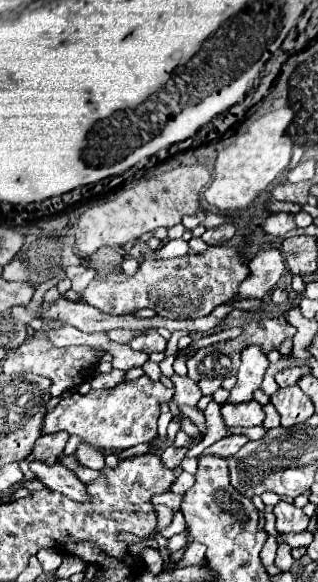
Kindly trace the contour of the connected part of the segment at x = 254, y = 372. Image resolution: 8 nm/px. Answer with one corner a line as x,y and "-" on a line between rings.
245,347
241,351
241,367
237,371
237,385
231,389
227,403
245,403
253,399
253,391
261,387
269,361
261,347

